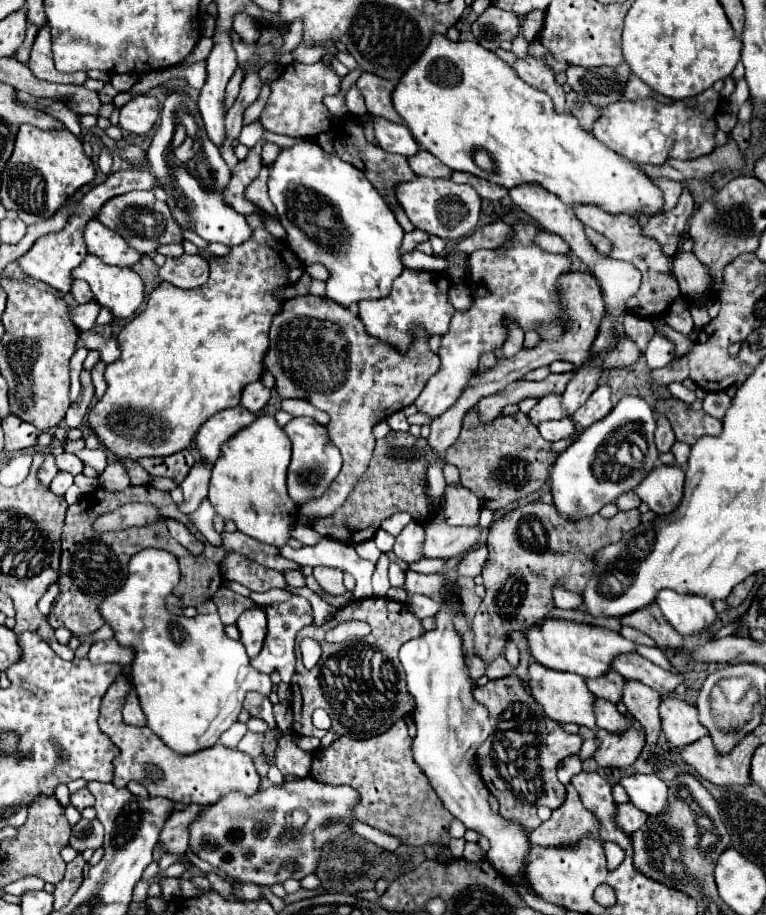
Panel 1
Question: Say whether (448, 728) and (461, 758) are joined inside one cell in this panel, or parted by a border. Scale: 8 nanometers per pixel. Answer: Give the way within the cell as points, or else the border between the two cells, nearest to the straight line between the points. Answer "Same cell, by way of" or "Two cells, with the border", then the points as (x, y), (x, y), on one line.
Same cell, by way of (453, 743)

